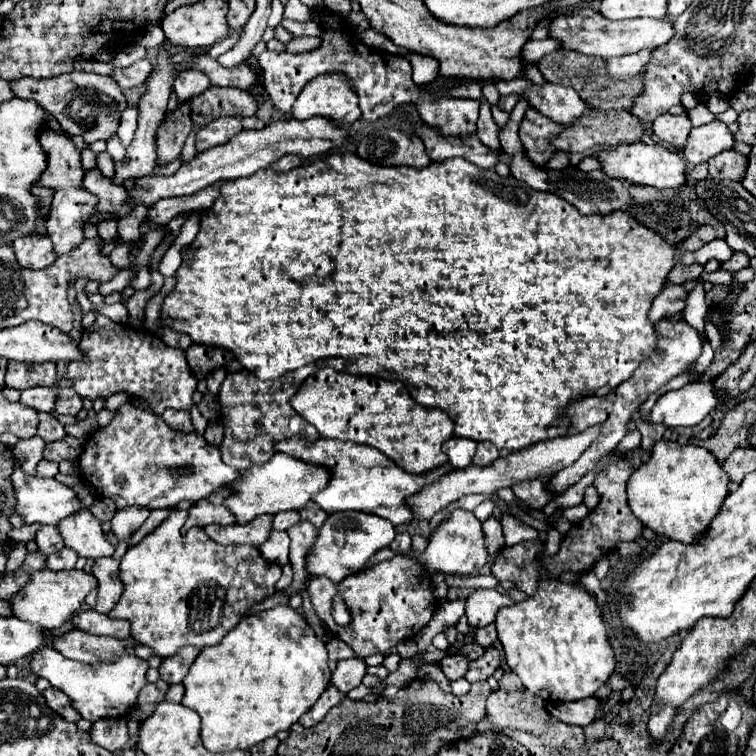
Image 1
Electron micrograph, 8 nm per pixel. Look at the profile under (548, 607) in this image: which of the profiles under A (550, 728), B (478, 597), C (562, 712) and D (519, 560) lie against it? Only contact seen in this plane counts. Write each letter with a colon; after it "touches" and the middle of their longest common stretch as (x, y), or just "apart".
A: touches (526, 687)
B: touches (499, 609)
C: touches (571, 701)
D: touches (537, 581)

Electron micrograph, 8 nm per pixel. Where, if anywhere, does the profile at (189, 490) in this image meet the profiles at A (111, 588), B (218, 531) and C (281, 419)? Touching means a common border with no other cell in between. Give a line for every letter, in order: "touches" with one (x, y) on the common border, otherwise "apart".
A: apart
B: apart
C: touches (224, 461)

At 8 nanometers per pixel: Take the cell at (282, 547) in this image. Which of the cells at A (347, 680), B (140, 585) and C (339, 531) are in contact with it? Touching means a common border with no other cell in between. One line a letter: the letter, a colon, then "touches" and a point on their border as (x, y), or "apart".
A: apart
B: touches (268, 559)
C: apart

